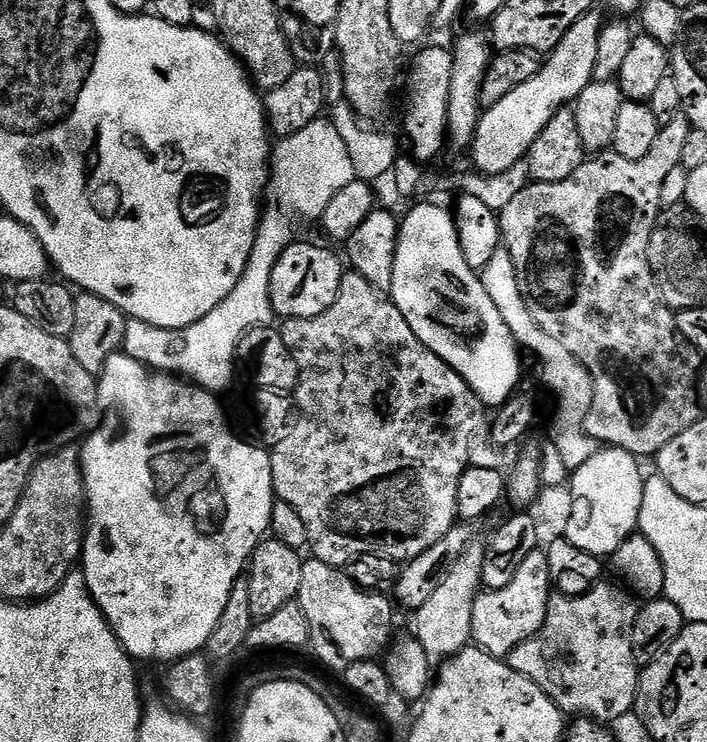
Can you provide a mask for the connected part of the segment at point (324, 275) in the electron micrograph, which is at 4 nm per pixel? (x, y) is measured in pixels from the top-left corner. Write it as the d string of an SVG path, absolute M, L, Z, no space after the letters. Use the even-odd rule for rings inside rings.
M293 242L278 258L278 266L274 266L274 274L270 274L270 298L272 310L277 317L284 320L294 318L315 318L326 310L338 298L340 283L346 268L328 248L319 248L316 244L300 244Z

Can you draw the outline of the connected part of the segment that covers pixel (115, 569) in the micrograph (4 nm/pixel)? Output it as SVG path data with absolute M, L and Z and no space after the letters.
M114 354L102 366L99 373L98 383L96 386L96 406L95 411L100 412L100 425L89 434L84 440L84 448L79 449L80 469L84 472L84 490L86 493L86 531L84 533L84 551L82 553L82 571L86 578L86 586L92 591L94 602L102 610L104 617L108 619L108 625L114 630L116 637L120 639L120 644L124 651L132 657L133 661L140 660L168 660L175 662L181 660L184 656L190 656L199 653L205 647L214 634L218 626L218 618L222 618L222 610L226 610L226 602L230 598L230 590L234 590L234 582L245 575L246 569L252 558L252 551L258 547L260 541L269 535L272 527L272 507L275 506L277 498L276 491L272 489L272 458L269 449L264 446L257 446L255 443L247 444L244 440L239 440L232 433L232 428L228 425L228 420L224 417L224 408L219 404L217 397L209 392L206 388L201 388L183 378L177 378L172 374L154 374L153 369L147 368L142 362L138 362L132 356L127 354Z

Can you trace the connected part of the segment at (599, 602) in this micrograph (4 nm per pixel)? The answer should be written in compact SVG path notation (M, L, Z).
M601 582L581 596L561 596L553 594L548 600L546 622L526 642L519 644L507 656L506 663L518 674L530 678L560 711L576 718L587 718L597 722L620 720L636 707L636 695L640 685L641 665L634 658L634 618L638 611L637 601L632 592L619 583Z

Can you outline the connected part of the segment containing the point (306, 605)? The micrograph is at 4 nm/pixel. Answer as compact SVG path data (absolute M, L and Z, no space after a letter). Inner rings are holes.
M315 558L304 560L298 603L306 610L306 618L312 627L311 647L316 648L322 663L339 669L354 662L376 660L389 647L394 636L393 601L384 596L387 595L357 584L347 571L332 564Z

